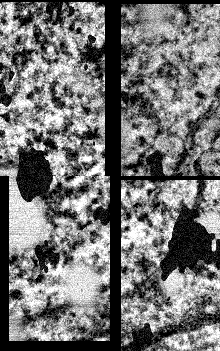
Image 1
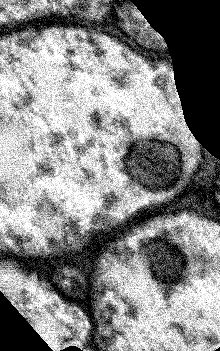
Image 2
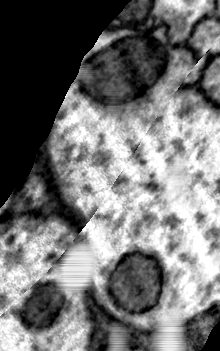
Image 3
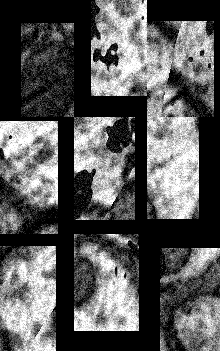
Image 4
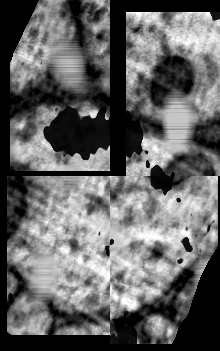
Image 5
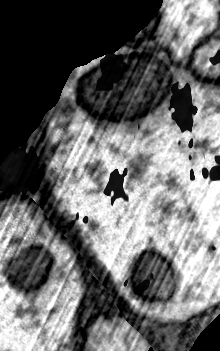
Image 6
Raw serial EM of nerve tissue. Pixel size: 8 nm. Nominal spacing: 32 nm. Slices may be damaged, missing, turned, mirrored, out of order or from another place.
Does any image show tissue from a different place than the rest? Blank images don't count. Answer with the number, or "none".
1

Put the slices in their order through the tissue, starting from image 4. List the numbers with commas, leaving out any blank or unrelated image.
4, 3, 2, 5, 6

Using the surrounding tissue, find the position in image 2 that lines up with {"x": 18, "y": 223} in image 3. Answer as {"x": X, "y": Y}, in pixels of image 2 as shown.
{"x": 97, "y": 297}

